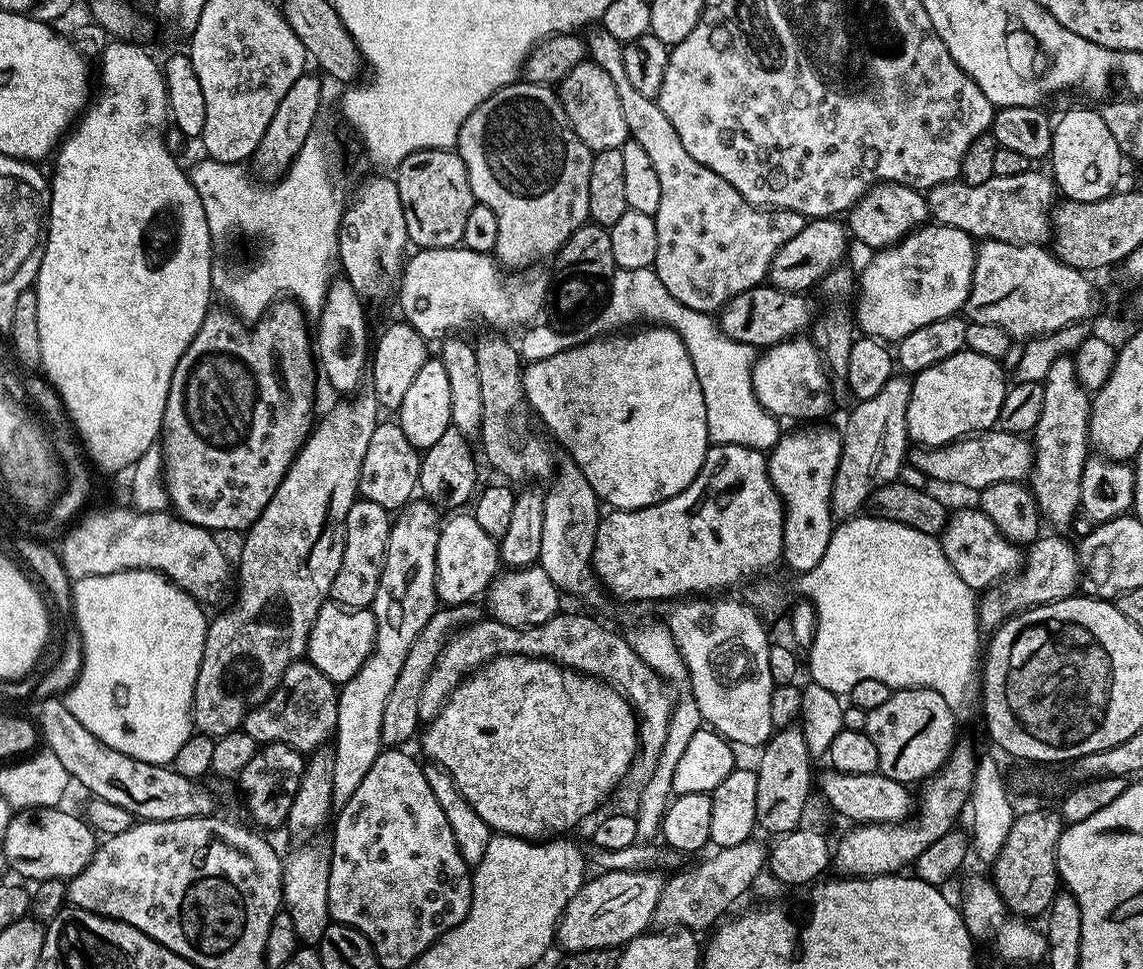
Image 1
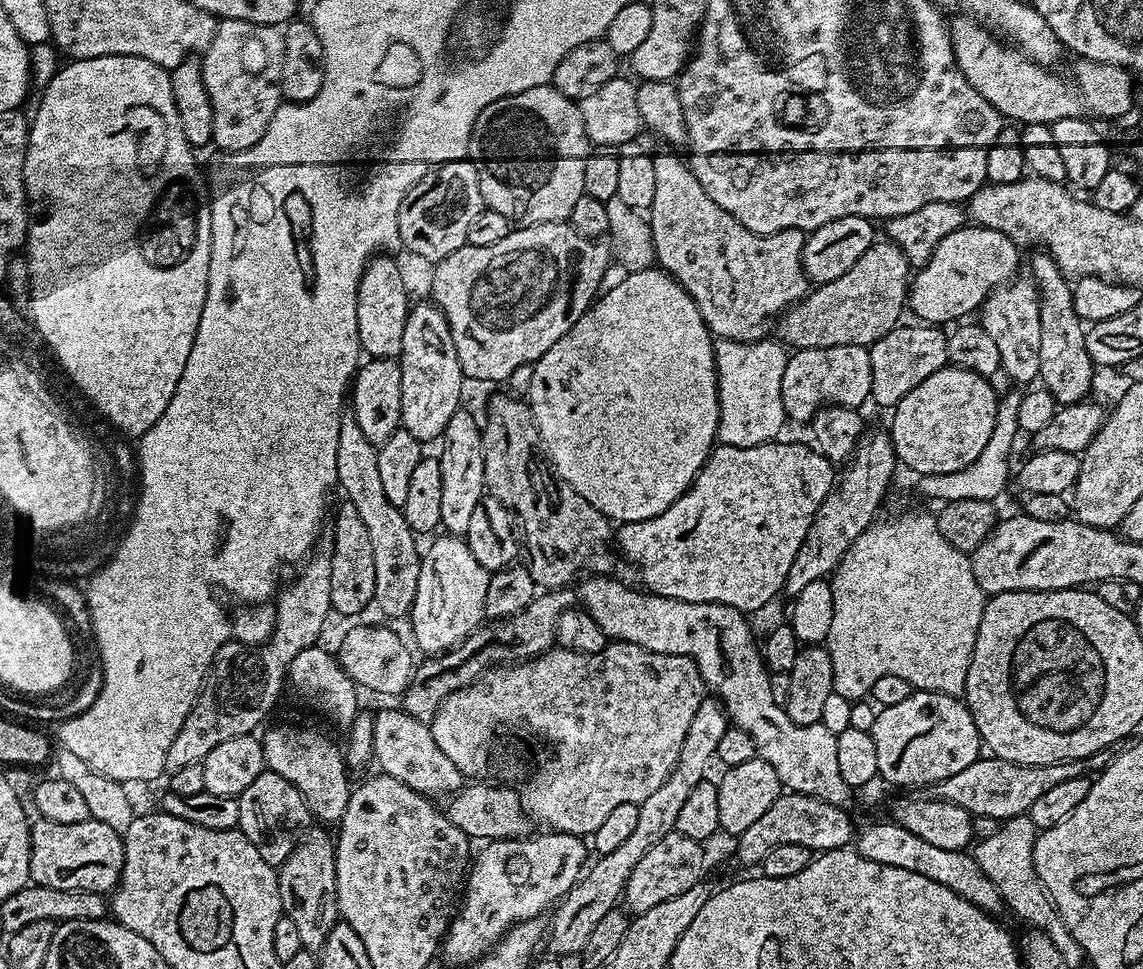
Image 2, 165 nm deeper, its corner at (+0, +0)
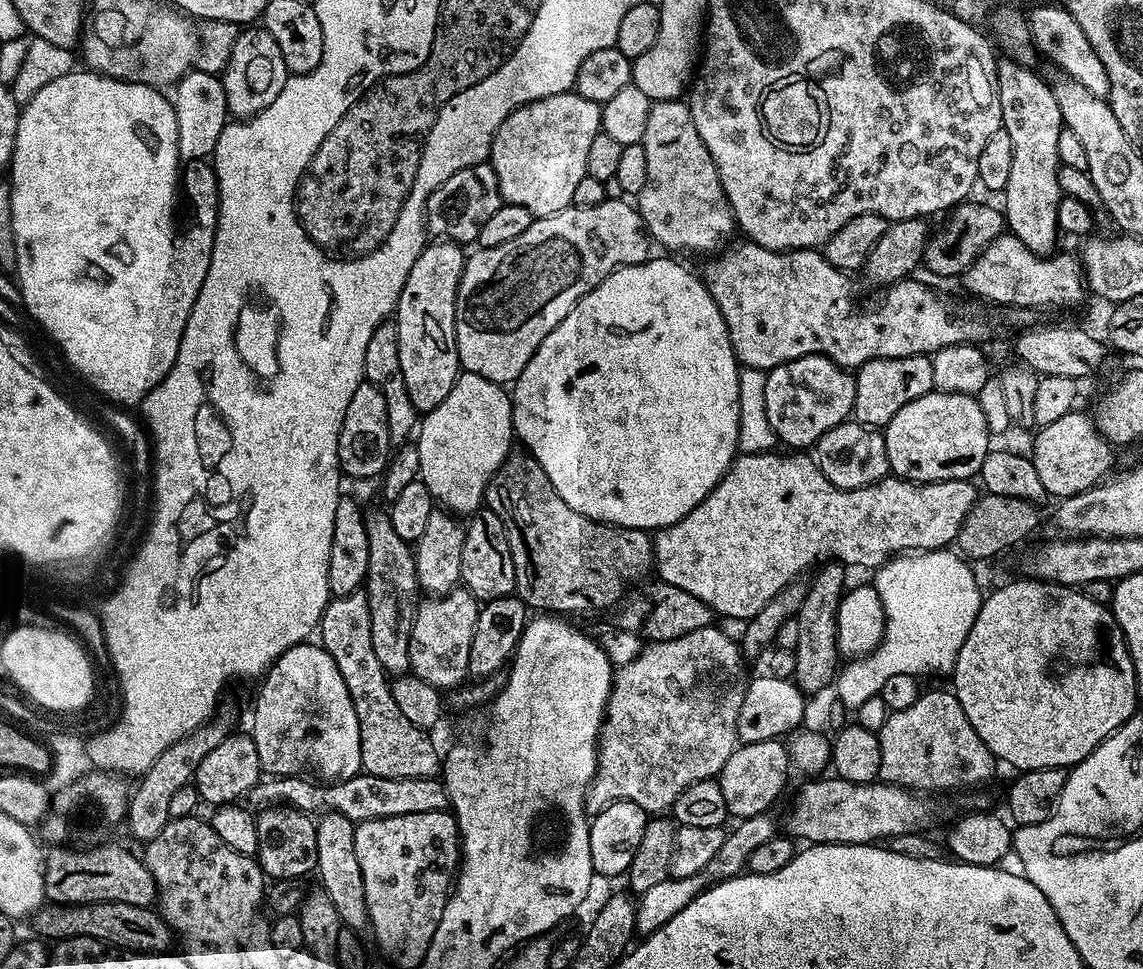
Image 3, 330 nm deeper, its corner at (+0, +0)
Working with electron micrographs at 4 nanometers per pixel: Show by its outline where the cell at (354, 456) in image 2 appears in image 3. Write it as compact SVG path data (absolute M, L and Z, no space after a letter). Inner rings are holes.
M369 511L364 521L366 539L370 542L370 566L366 581L370 606L370 642L374 642L374 655L378 662L382 662L385 672L404 674L410 668L410 638L416 610L422 603L420 583L416 577L416 554L413 545L394 531L391 515L387 511Z

